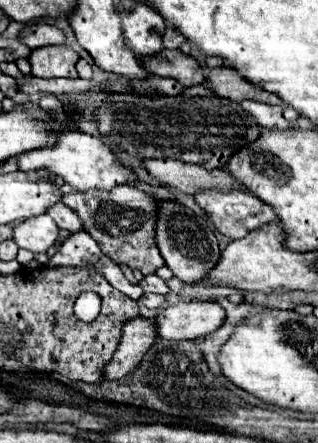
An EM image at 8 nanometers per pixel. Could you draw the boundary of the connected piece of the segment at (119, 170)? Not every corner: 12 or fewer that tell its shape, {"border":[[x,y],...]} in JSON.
{"border":[[59,132],[23,152],[19,170],[49,170],[75,190],[137,182],[103,138]]}

